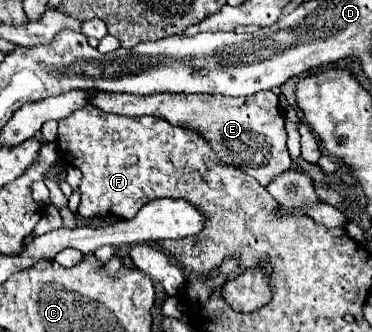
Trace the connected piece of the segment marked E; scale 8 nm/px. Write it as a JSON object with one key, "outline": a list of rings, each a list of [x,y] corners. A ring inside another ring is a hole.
{"outline":[[[93,89],[89,91],[89,103],[105,113],[117,115],[153,115],[169,121],[171,125],[187,127],[197,131],[209,141],[211,149],[219,159],[237,169],[249,173],[263,187],[279,173],[291,167],[291,157],[287,151],[287,131],[283,111],[279,107],[277,95],[273,91],[259,91],[249,97],[225,97],[209,93],[161,93],[161,95],[129,95],[129,93],[109,93]]]}

